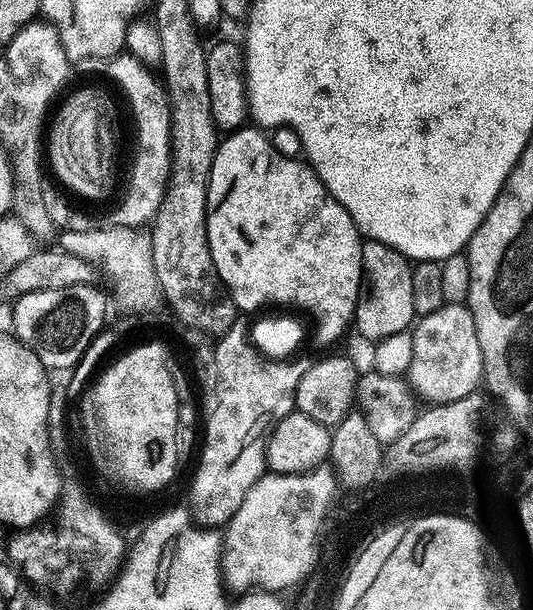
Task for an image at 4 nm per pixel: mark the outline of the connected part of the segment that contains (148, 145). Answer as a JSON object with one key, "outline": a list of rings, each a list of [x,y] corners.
{"outline":[[[120,52],[115,57],[109,59],[108,74],[115,74],[117,78],[126,83],[127,91],[133,92],[138,96],[151,94],[151,106],[147,104],[140,105],[139,123],[142,125],[142,147],[138,155],[138,162],[135,163],[135,190],[131,190],[131,198],[126,198],[123,205],[116,211],[110,221],[113,226],[138,226],[146,227],[159,211],[159,205],[163,199],[164,192],[167,190],[167,180],[171,175],[171,101],[167,99],[167,91],[160,79],[155,78],[150,69],[141,65],[131,54]]]}

